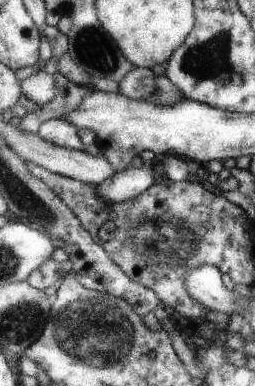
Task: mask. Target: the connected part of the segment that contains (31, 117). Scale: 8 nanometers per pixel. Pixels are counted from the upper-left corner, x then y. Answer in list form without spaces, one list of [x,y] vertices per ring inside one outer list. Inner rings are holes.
[[[60,72],[54,75],[57,92],[47,104],[28,112],[20,123],[20,127],[27,132],[37,133],[40,124],[47,119],[66,118],[73,109],[81,105],[82,100],[93,90],[88,86],[74,83]]]

